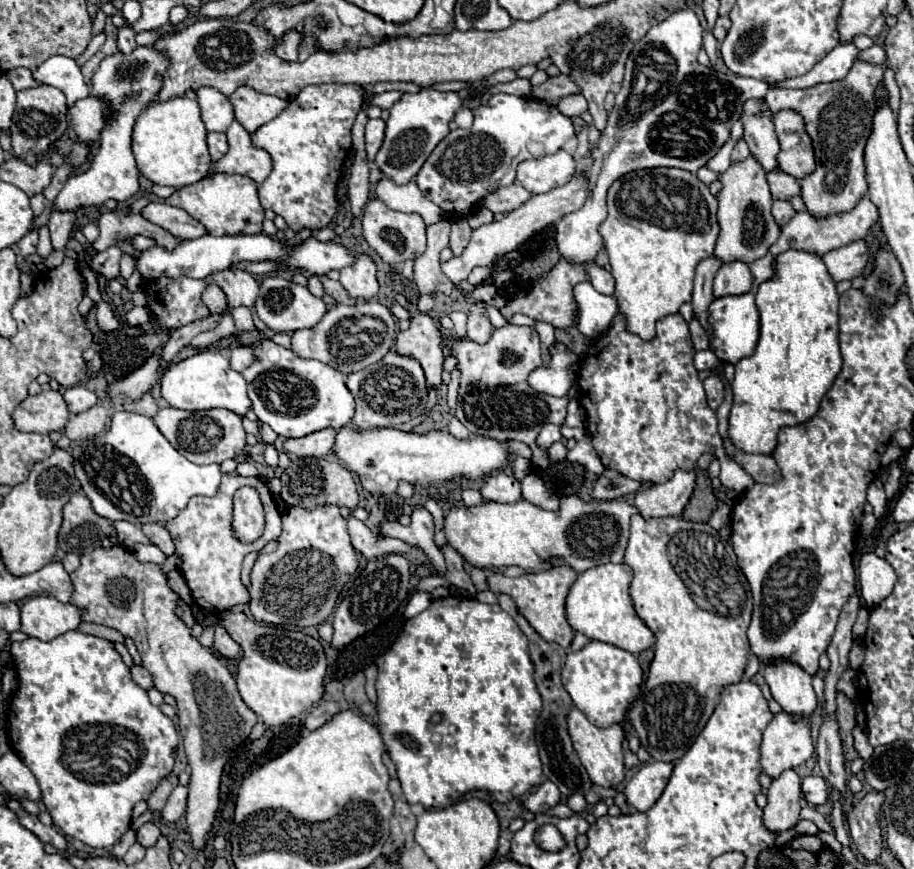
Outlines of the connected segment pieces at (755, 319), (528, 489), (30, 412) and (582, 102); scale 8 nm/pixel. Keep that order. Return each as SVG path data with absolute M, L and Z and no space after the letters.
M746 292L742 296L720 296L714 298L708 308L708 324L712 328L712 340L710 348L716 352L716 356L726 364L736 364L738 360L750 356L758 344L760 336L760 314L754 304L754 294Z
M528 474L524 480L522 480L522 496L536 504L536 506L542 506L546 510L558 510L558 504L560 504L560 498L550 492L544 482L540 480L540 476L536 474Z
M58 390L28 396L12 412L16 430L38 434L50 434L52 430L62 432L68 422L68 416L70 414L66 402Z
M574 94L574 96L564 96L558 102L558 108L566 114L566 116L580 116L582 112L588 110L588 102L582 94Z

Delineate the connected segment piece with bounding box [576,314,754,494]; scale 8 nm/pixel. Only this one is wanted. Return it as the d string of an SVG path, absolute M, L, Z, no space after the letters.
M616 314L610 330L590 344L578 370L576 400L586 410L586 430L602 464L632 480L650 480L654 484L662 484L670 480L670 476L674 476L676 468L692 470L700 454L712 452L722 464L720 482L726 488L742 494L754 486L754 480L726 456L722 438L718 440L716 412L706 404L704 386L692 360L694 348L690 342L688 324L680 314L670 314L658 320L656 336L652 340L642 340L640 336L628 332L624 314Z

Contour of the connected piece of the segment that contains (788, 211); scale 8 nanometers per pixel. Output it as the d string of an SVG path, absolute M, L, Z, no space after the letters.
M774 200L772 214L774 214L774 218L776 218L776 222L778 222L780 226L786 226L786 224L790 222L790 218L796 214L796 210L794 210L792 204L786 202L786 200Z

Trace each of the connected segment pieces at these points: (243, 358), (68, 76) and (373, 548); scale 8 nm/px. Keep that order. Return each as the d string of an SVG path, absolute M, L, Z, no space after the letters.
M234 346L234 350L230 350L230 364L232 364L234 370L242 372L250 364L250 358L252 356L254 356L254 352L250 348L246 348L246 346L244 348Z
M52 56L38 70L34 70L34 78L42 84L60 88L66 94L68 104L72 106L76 100L86 98L90 94L80 66L66 56Z
M354 516L348 518L348 532L352 538L352 546L368 560L384 556L384 554L406 554L412 550L410 544L396 538L378 538L364 522Z

